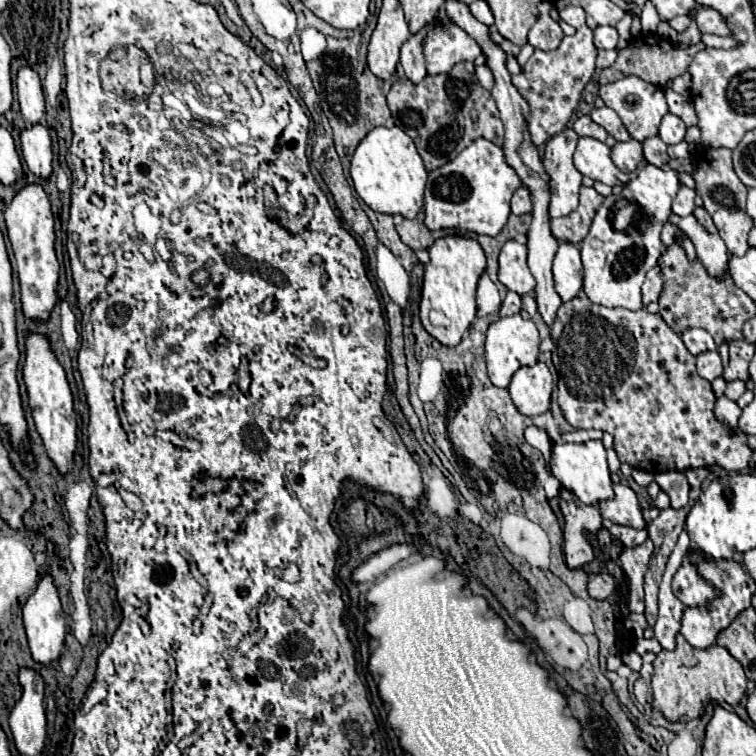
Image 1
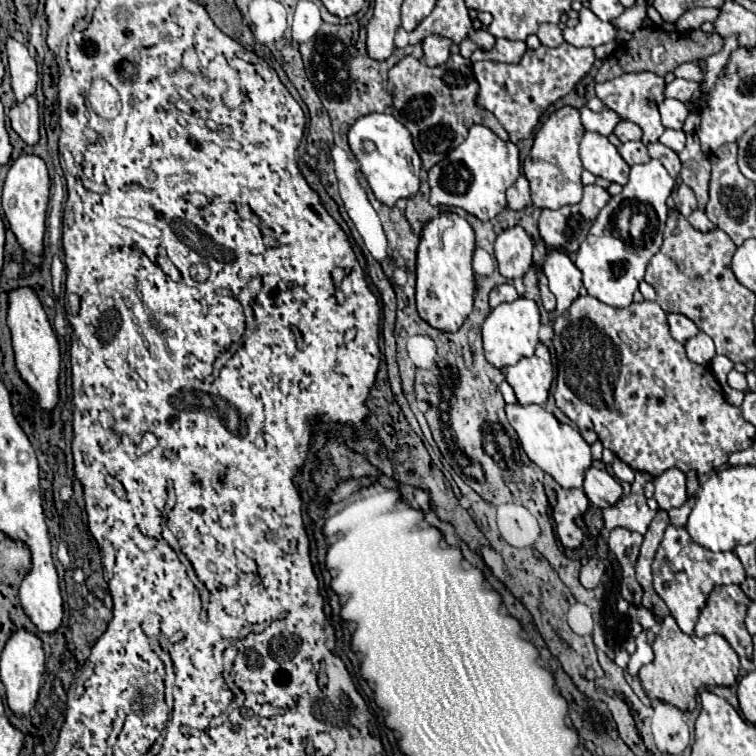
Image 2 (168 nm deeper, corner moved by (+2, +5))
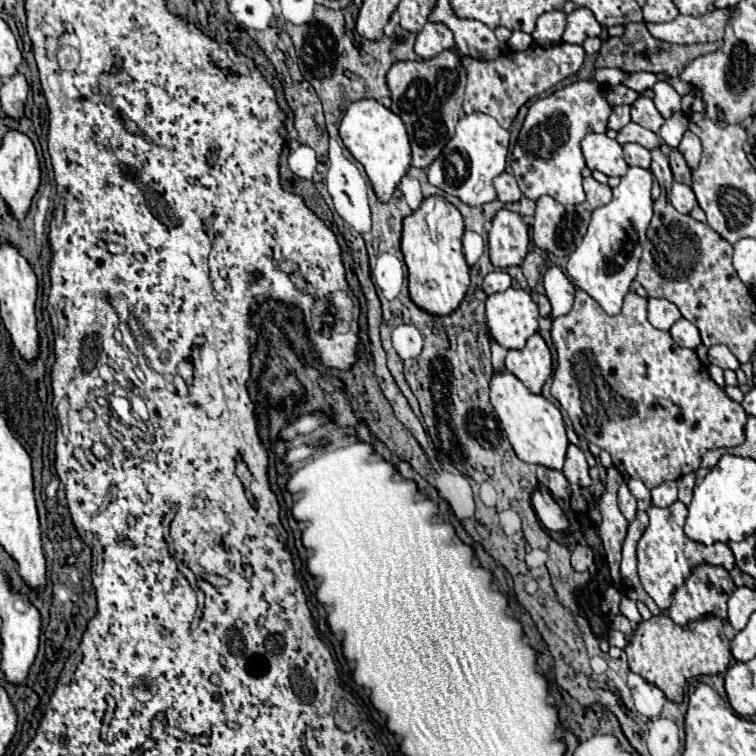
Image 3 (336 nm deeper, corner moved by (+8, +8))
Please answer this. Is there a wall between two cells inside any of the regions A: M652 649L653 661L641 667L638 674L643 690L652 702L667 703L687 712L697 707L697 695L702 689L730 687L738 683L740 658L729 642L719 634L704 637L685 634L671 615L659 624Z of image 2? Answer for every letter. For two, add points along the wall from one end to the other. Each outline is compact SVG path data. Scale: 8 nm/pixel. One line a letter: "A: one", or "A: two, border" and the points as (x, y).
A: one

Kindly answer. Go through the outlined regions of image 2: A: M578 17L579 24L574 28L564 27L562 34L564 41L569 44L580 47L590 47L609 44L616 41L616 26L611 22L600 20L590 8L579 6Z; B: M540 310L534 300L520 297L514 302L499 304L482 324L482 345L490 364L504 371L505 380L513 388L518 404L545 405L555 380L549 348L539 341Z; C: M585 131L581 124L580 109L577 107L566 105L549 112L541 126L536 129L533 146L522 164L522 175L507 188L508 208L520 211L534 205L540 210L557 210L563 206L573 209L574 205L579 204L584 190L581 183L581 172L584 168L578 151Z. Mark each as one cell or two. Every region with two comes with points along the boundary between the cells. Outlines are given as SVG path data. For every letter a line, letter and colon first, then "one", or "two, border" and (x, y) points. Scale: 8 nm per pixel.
A: one
B: two, border (540, 343), (530, 356), (521, 357), (503, 370)
C: two, border (522, 175), (528, 181), (532, 204)

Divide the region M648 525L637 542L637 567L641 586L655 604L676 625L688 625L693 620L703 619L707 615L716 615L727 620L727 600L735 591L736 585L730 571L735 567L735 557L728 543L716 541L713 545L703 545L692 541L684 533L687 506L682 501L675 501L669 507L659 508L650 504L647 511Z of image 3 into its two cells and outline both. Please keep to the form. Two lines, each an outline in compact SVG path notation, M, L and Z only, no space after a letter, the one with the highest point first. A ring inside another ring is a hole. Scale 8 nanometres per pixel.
M675 501L669 507L659 508L650 504L647 511L648 525L637 542L637 567L641 586L659 609L667 609L675 589L690 577L691 569L697 564L723 565L727 571L735 567L735 557L728 543L716 541L713 545L703 545L692 541L684 533L687 506L682 501Z
M697 564L691 569L690 577L685 583L675 589L671 597L669 608L662 609L662 614L667 615L676 625L688 625L693 620L703 619L707 615L716 615L722 620L727 620L727 600L735 591L736 585L731 574L723 565Z

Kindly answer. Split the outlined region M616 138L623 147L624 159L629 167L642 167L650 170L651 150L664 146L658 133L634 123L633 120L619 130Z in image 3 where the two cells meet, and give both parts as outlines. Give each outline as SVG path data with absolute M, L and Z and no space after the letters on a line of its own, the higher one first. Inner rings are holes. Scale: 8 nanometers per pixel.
M633 120L625 125L623 129L619 130L616 138L620 145L635 143L649 150L660 149L664 146L658 133L634 123Z
M627 143L622 145L624 159L629 167L642 167L643 169L650 170L652 163L651 150L645 149L642 145L636 145L635 143Z

